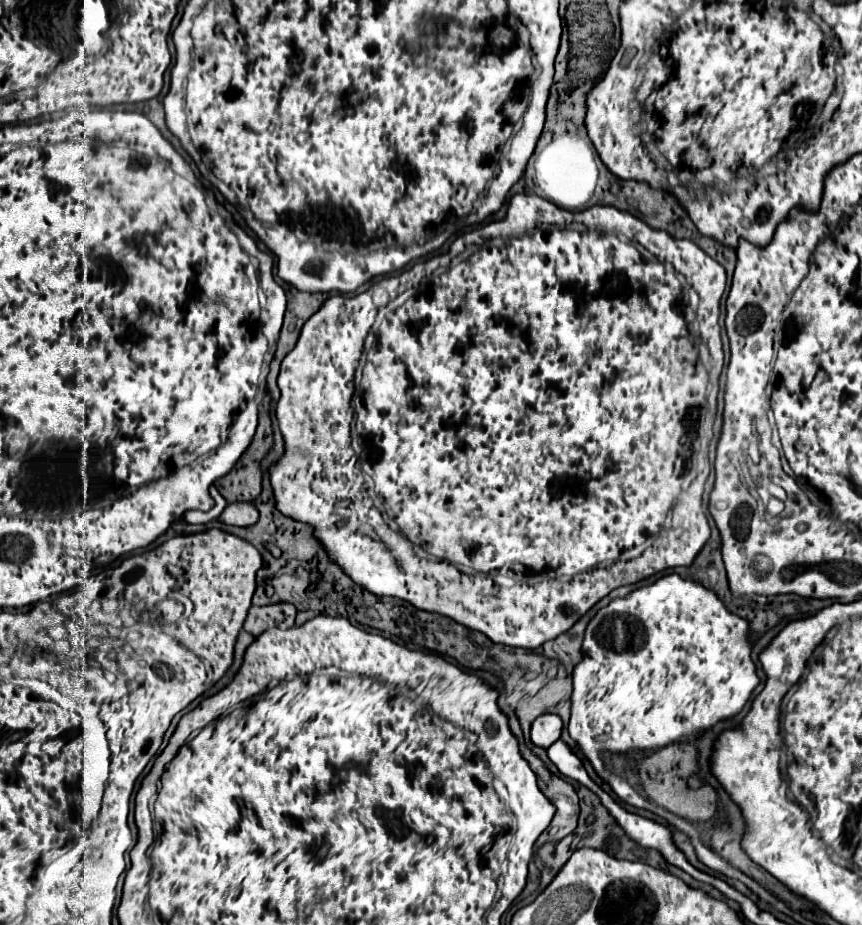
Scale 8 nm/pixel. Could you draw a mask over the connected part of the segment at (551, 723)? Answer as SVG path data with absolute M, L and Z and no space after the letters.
M541 714L531 724L531 740L535 746L549 748L553 742L561 738L561 728L563 728L563 722L557 714Z

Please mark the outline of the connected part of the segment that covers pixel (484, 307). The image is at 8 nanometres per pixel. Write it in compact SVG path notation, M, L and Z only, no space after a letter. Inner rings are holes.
M515 194L503 220L459 236L447 254L419 262L397 276L384 277L357 296L335 294L327 298L305 322L297 346L283 358L277 378L281 390L277 420L285 440L283 456L269 466L277 510L293 520L315 526L315 538L323 542L331 560L337 560L355 584L367 588L375 596L393 596L419 610L449 616L471 630L483 632L497 644L539 648L543 642L567 632L611 590L639 582L667 568L689 566L699 554L699 548L707 542L707 536L711 536L711 526L703 510L703 494L713 468L708 452L718 393L708 393L707 389L719 384L719 374L723 370L719 326L719 302L723 292L725 268L699 250L697 244L691 244L691 240L675 240L667 232L653 230L635 214L617 210L609 204L599 204L583 212L569 212L535 194ZM382 288L389 294L391 310L378 310L373 302L373 292ZM381 326L385 326L385 330L397 330L397 356L391 356L395 364L381 364ZM365 370L367 384L363 384L361 406L355 408L355 424L361 428L357 434L363 438L363 454L355 460L351 448L353 374L355 387L359 387ZM687 456L691 457L685 467ZM670 518L672 525L664 525ZM457 566L467 566L477 572L471 576Z

